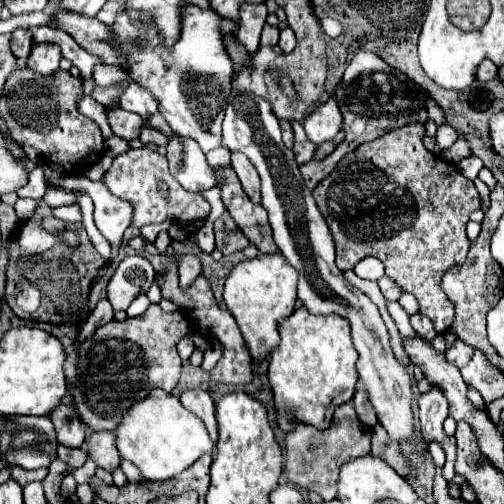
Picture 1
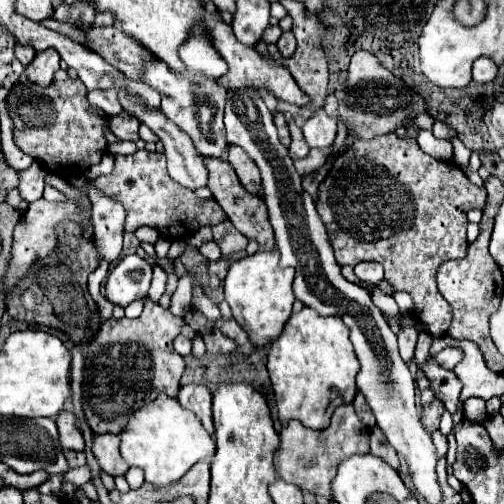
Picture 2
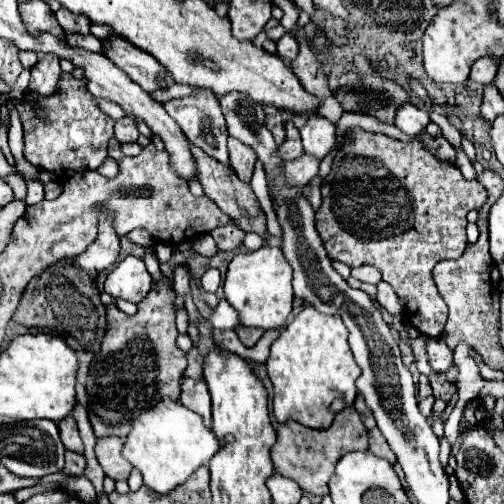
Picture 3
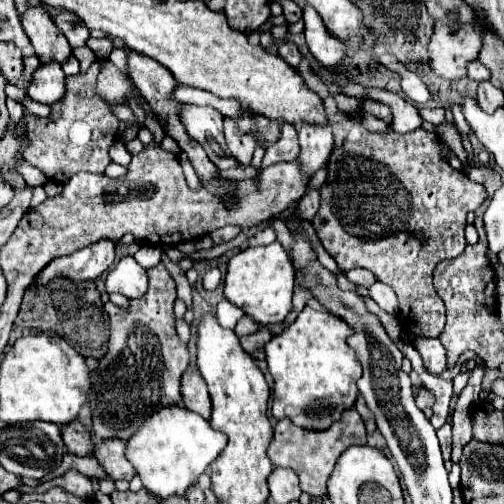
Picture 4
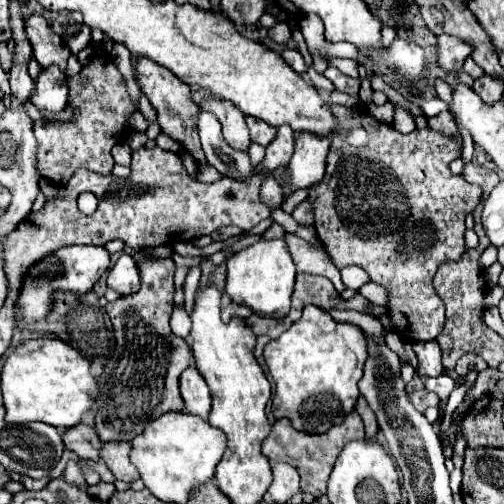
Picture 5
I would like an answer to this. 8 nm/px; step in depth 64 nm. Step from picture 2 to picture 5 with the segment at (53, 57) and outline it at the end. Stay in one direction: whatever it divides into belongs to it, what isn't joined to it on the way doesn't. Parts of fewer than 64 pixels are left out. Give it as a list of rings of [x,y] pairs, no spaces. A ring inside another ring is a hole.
[[[56,66],[44,68],[36,80],[36,88],[34,88],[30,102],[38,110],[46,110],[46,112],[54,112],[54,114],[62,112],[68,104],[68,78],[66,78],[66,74],[62,74],[60,68],[56,68]]]

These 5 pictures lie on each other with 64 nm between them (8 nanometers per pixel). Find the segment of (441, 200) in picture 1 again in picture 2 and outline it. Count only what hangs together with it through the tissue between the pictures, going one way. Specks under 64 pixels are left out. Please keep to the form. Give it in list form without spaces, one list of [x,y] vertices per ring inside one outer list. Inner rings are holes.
[[[410,132],[408,140],[396,138],[396,134],[374,136],[370,140],[354,138],[354,142],[336,156],[328,176],[320,184],[320,200],[316,202],[318,214],[324,220],[328,240],[334,248],[336,262],[340,266],[356,266],[360,262],[378,262],[384,266],[384,278],[394,292],[408,292],[414,300],[414,318],[426,328],[430,336],[444,336],[452,310],[436,288],[436,270],[442,262],[464,258],[468,240],[468,210],[484,208],[486,190],[474,186],[454,162],[440,162],[426,152],[414,140]]]

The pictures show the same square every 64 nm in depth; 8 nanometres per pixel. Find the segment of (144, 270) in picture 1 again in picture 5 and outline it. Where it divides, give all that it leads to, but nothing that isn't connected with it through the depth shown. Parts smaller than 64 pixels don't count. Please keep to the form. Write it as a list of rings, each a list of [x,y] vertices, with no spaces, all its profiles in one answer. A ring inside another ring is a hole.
[[[122,254],[118,262],[108,272],[108,288],[116,290],[118,294],[132,294],[140,288],[140,276],[136,262],[130,254]]]

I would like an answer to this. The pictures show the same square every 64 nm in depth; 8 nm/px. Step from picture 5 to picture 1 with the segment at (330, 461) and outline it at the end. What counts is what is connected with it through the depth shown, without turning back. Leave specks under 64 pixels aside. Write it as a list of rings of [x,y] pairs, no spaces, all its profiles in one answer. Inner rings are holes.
[[[350,402],[336,408],[332,424],[326,430],[298,424],[292,432],[288,432],[284,436],[284,444],[286,444],[284,476],[288,482],[292,482],[304,490],[318,492],[324,500],[334,500],[340,466],[344,462],[348,462],[350,458],[370,454],[370,436],[372,436],[372,432],[360,424]]]

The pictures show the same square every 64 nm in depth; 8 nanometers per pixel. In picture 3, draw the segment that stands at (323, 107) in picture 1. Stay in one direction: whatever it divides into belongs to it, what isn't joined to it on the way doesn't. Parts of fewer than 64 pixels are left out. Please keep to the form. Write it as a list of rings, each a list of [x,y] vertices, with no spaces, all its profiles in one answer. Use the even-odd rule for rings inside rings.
[[[312,116],[300,128],[304,154],[324,160],[324,156],[336,146],[336,128],[324,116]]]

